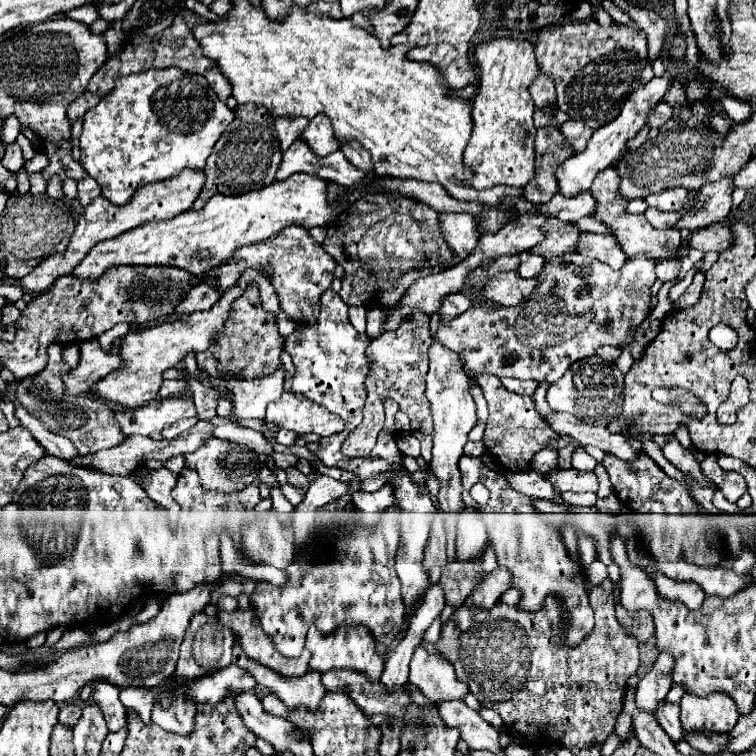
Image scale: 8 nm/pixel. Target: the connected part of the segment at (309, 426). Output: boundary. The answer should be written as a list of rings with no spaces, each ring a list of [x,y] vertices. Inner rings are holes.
[[[281,353],[285,367],[285,389],[279,401],[271,403],[265,413],[265,423],[275,423],[281,429],[291,429],[295,433],[317,433],[321,437],[343,431],[343,421],[329,413],[325,407],[319,407],[311,401],[299,401],[291,391],[291,381],[295,375],[295,367],[291,357]]]

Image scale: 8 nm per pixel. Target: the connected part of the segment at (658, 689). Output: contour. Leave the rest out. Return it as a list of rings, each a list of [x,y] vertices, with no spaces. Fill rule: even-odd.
[[[659,653],[653,669],[639,681],[639,689],[635,693],[637,709],[655,713],[671,689],[671,679],[665,675],[667,669],[671,669],[671,657],[667,657],[667,653]]]

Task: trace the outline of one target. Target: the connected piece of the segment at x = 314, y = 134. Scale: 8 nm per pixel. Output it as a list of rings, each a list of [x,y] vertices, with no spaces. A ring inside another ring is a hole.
[[[317,115],[309,121],[309,125],[301,135],[301,141],[305,141],[315,155],[323,155],[323,157],[339,149],[339,143],[335,141],[333,135],[333,125],[323,115]]]

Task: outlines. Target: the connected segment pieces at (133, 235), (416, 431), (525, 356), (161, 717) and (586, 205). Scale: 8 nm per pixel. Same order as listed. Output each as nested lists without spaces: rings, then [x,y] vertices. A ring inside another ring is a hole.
[[[297,173],[287,177],[285,181],[275,181],[263,189],[251,191],[251,193],[243,193],[243,195],[215,195],[211,197],[205,207],[201,211],[185,211],[173,219],[167,221],[159,221],[159,223],[145,223],[139,225],[119,237],[107,239],[97,243],[87,257],[73,269],[73,277],[75,279],[91,279],[97,281],[107,269],[117,267],[117,265],[175,265],[175,267],[183,267],[189,269],[189,273],[197,275],[197,273],[205,273],[209,269],[221,267],[223,263],[227,263],[233,253],[237,249],[241,249],[243,245],[251,245],[251,243],[263,243],[275,235],[279,235],[285,227],[289,225],[303,225],[305,229],[311,229],[315,225],[329,225],[331,221],[335,221],[343,209],[343,205],[339,201],[329,201],[327,199],[327,187],[329,181],[313,177],[309,173]]]
[[[413,311],[395,331],[385,331],[371,341],[367,355],[371,357],[371,371],[365,379],[367,403],[363,409],[365,423],[381,425],[383,401],[393,399],[399,403],[399,409],[411,419],[411,433],[421,441],[421,457],[429,465],[431,447],[433,447],[433,417],[431,407],[425,397],[425,375],[427,375],[427,349],[431,345],[429,335],[429,315],[423,311]]]
[[[555,257],[555,261],[545,261],[543,273],[539,273],[539,289],[535,289],[535,297],[529,297],[523,305],[515,307],[505,307],[493,301],[475,301],[463,315],[455,317],[455,321],[441,325],[437,339],[449,349],[461,353],[471,379],[479,373],[491,373],[497,377],[555,383],[565,375],[571,363],[595,355],[603,345],[619,347],[625,343],[629,331],[651,311],[651,285],[655,279],[655,263],[649,257],[629,257],[627,265],[619,271],[593,257]]]
[[[179,701],[179,705],[171,705],[171,709],[153,707],[153,723],[163,727],[165,731],[177,731],[179,735],[191,735],[195,729],[195,705],[191,701]]]
[[[585,191],[585,193],[577,195],[577,197],[563,197],[561,193],[557,193],[547,205],[531,205],[523,197],[517,197],[515,207],[519,209],[519,213],[541,211],[541,213],[545,213],[549,217],[559,217],[561,221],[579,221],[581,217],[595,213],[597,201],[589,191]]]

